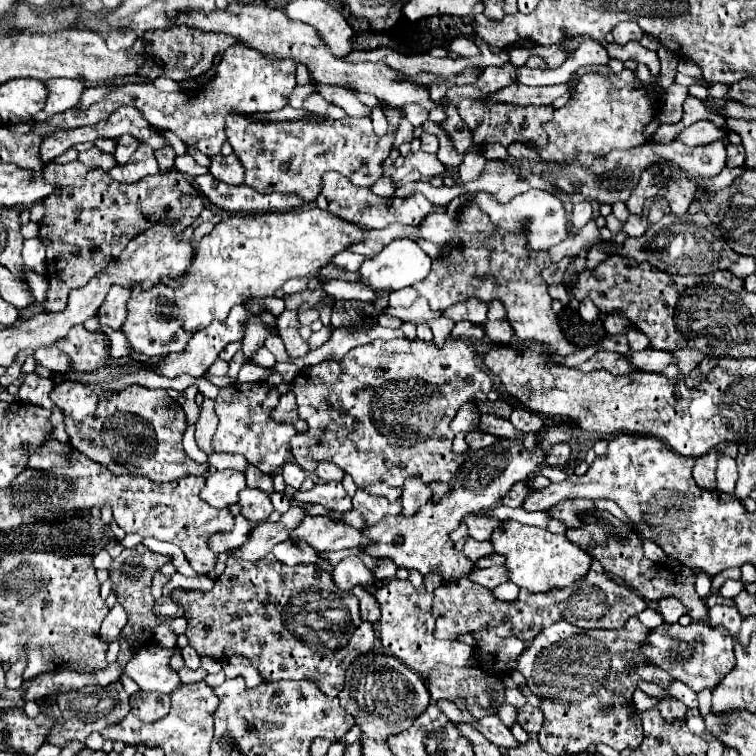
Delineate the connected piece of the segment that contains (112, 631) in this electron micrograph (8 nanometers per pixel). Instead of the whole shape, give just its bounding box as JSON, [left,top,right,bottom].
[101,603,127,643]

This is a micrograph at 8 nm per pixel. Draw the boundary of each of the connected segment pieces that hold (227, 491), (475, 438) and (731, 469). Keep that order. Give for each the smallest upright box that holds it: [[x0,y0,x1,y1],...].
[[201,469,245,509],[465,431,497,451],[717,455,737,495]]

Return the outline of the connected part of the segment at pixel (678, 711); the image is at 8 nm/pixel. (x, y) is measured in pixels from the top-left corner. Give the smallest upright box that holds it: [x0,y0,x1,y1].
[657,695,687,721]

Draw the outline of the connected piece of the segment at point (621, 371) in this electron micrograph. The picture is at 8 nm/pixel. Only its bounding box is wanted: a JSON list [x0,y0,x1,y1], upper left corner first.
[577,351,631,375]

